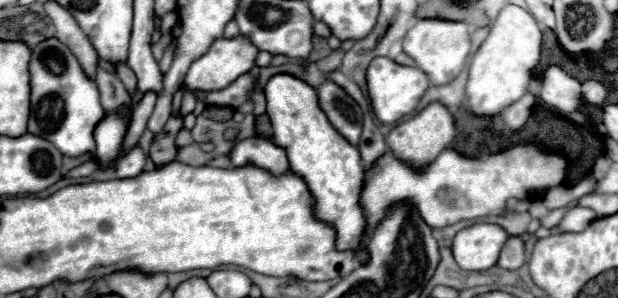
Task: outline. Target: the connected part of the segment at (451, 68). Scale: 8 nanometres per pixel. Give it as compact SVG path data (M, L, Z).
M418 20L416 26L404 38L404 52L416 62L416 66L428 74L430 82L450 84L464 68L470 54L470 26L464 22L448 20Z

